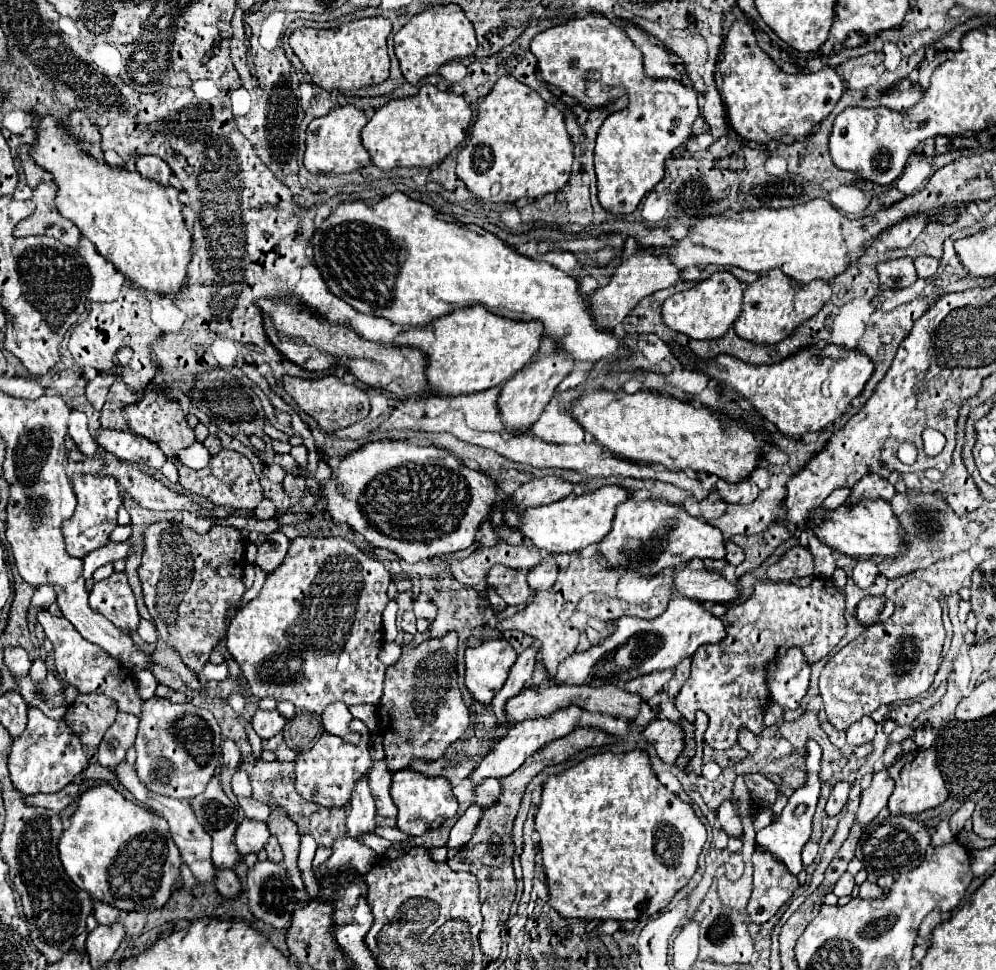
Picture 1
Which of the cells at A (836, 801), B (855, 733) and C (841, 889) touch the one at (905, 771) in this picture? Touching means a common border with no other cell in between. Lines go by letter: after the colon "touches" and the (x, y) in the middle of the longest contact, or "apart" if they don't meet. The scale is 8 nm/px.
A: apart
B: apart
C: apart

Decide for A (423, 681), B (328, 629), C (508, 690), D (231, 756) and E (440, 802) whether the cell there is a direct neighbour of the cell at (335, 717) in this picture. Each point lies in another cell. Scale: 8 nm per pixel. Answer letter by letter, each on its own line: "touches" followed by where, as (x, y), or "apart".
A: apart
B: touches (335, 702)
C: apart
D: apart
E: apart

